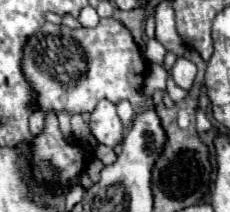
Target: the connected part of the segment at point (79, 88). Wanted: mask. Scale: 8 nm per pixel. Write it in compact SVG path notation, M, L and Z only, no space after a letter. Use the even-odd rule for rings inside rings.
M100 19L100 23L94 29L68 29L66 25L52 25L44 23L40 31L28 39L28 47L24 47L24 75L32 79L32 87L36 87L36 93L40 95L40 109L36 109L36 115L30 119L32 133L40 133L44 127L44 111L68 111L74 113L90 113L100 99L108 99L112 103L120 103L122 99L130 101L136 113L154 109L152 97L146 97L142 93L144 79L148 73L148 61L142 59L142 51L138 49L138 43L132 39L130 31L116 19ZM136 65L146 65L142 71L138 71Z

